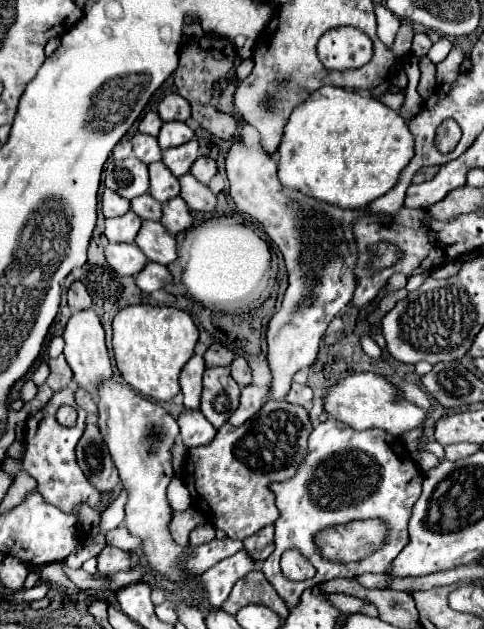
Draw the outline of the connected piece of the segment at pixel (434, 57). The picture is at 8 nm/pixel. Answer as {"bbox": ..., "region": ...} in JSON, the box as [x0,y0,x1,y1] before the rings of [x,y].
{"bbox":[427,37,455,65],"region":[[[442,37],[439,41],[433,44],[427,56],[435,65],[437,65],[446,58],[454,44],[455,43],[447,37]]]}

